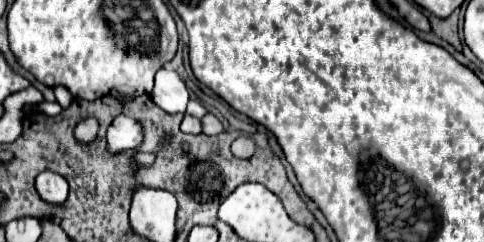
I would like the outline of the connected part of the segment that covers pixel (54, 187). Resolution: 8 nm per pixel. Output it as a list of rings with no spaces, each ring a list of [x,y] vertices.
[[[43,170],[35,178],[35,190],[43,202],[47,202],[51,206],[61,206],[67,200],[69,184],[61,174],[57,174],[53,170]]]

